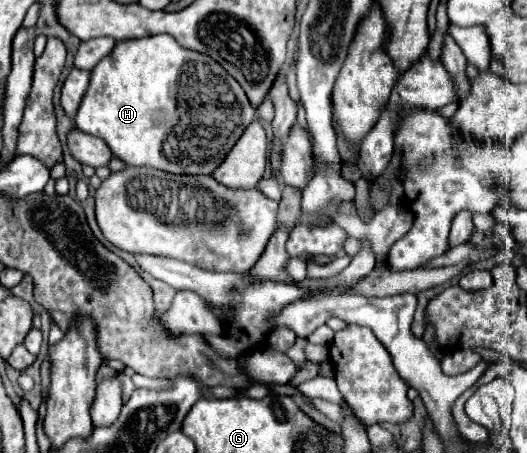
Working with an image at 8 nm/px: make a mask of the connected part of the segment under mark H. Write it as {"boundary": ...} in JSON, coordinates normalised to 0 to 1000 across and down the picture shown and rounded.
{"boundary":[[[296,75],[296,79],[281,79],[281,84],[220,93],[216,110],[178,146],[175,177],[167,185],[163,212],[152,225],[152,238],[148,238],[148,252],[144,252],[140,265],[144,265],[148,287],[194,305],[209,322],[213,340],[220,349],[228,349],[239,366],[285,366],[285,371],[311,375],[311,380],[323,380],[323,384],[402,384],[417,366],[417,358],[429,349],[429,340],[440,331],[440,322],[452,313],[452,305],[471,283],[471,274],[486,265],[486,238],[478,238],[478,230],[471,225],[471,216],[467,216],[463,199],[455,194],[455,185],[410,132],[402,132],[391,119],[342,106],[338,93],[323,75]]]}

